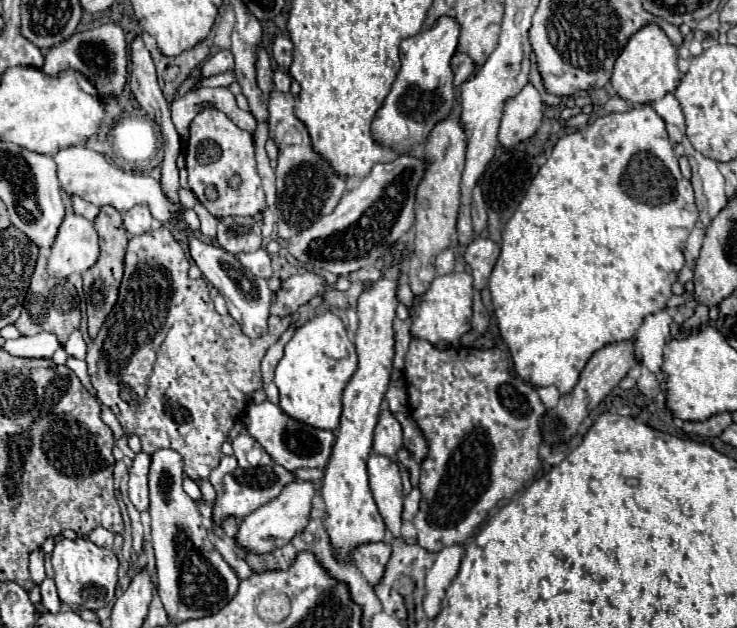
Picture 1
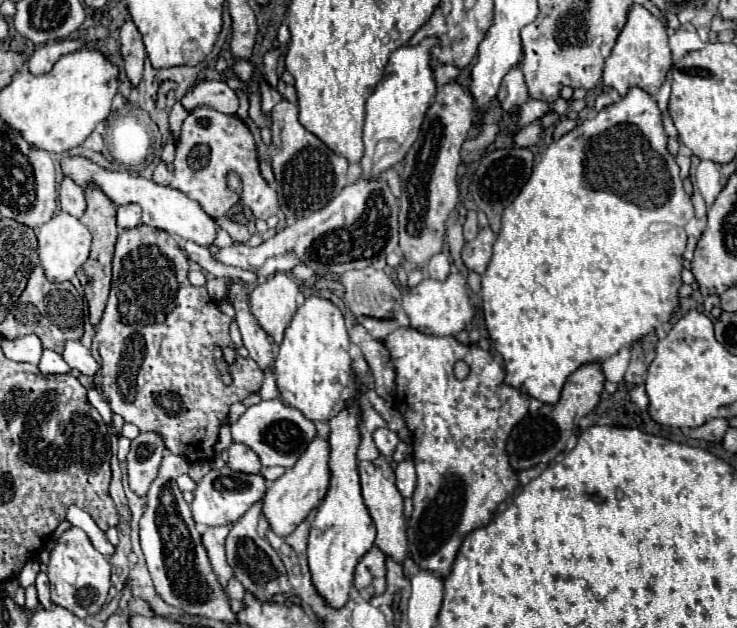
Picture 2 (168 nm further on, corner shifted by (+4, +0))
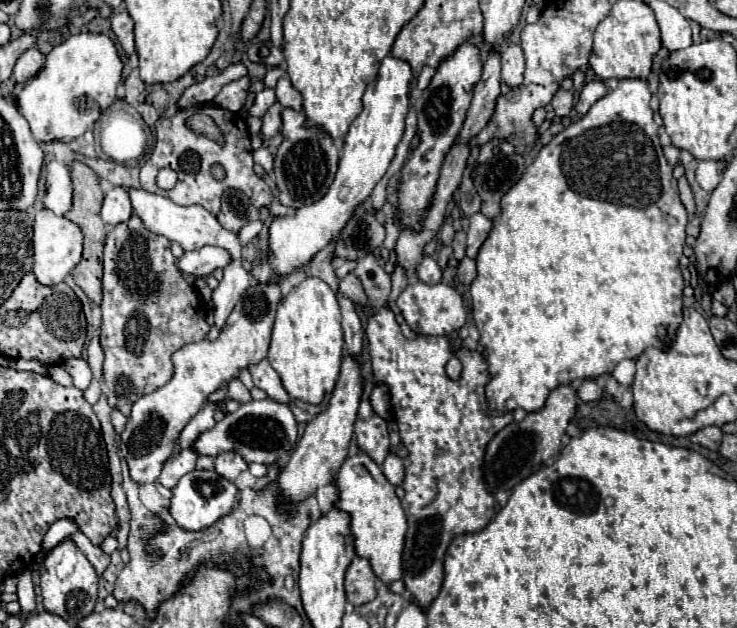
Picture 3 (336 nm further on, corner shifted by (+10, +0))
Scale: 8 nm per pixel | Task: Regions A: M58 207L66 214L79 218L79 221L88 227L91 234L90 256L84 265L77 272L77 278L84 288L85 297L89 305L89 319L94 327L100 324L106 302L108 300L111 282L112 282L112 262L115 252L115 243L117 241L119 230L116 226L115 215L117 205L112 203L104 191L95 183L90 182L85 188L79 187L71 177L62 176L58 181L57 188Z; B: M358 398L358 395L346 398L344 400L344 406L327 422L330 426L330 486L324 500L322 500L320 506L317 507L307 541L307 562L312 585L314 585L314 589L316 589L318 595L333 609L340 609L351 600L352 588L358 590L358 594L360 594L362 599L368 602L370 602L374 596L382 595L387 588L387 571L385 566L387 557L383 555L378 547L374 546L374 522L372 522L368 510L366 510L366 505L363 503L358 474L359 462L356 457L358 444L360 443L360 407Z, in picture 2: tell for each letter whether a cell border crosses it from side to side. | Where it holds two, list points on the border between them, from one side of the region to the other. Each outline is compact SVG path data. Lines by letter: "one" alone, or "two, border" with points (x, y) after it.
A: two, border (85, 188), (85, 208), (79, 218)
B: two, border (374, 546), (355, 565), (352, 580), (353, 587)

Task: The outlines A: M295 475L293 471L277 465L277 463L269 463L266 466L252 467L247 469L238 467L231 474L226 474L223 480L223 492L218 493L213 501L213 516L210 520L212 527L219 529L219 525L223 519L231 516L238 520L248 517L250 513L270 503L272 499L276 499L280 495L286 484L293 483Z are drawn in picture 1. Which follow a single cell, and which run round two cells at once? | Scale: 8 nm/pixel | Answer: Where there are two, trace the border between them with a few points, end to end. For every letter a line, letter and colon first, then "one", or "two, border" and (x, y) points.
A: one

